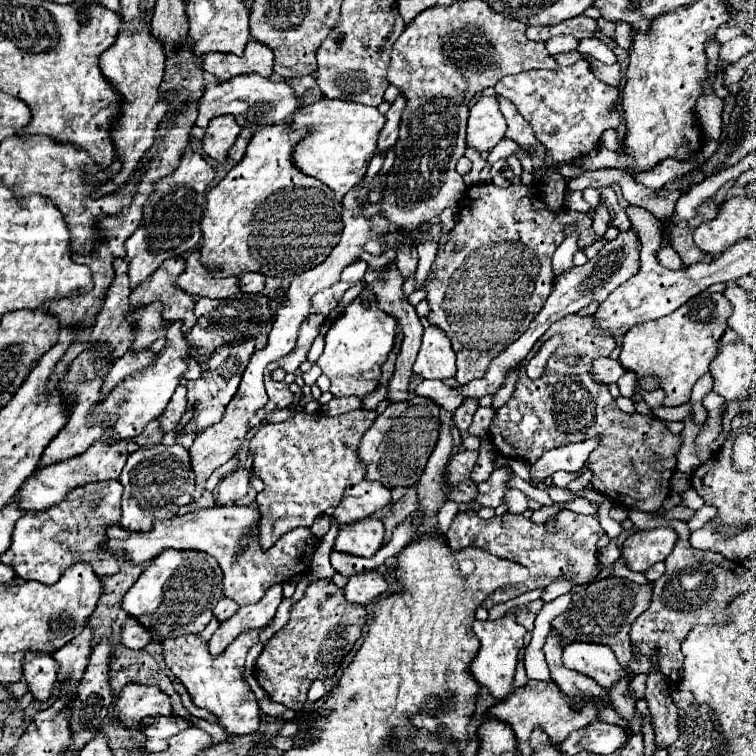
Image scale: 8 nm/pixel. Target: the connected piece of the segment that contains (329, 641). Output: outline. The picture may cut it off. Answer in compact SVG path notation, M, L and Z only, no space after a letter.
M314 580L304 598L292 604L288 624L278 630L256 660L254 676L274 702L290 710L302 710L312 680L326 680L336 674L342 658L352 650L366 624L366 608L348 604L344 592L332 580Z

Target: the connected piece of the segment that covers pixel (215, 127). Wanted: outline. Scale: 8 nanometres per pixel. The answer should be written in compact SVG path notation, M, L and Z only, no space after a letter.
M230 114L212 118L210 124L208 124L208 128L206 128L206 136L204 136L204 140L202 140L204 152L206 152L210 158L218 160L218 162L226 160L228 150L234 146L240 130L242 130L242 128L236 124L236 120L234 120Z

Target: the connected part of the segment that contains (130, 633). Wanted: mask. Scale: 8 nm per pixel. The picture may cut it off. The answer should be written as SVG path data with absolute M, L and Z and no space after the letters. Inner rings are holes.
M128 618L126 620L126 626L124 626L124 632L122 632L122 644L126 644L128 648L144 648L148 646L152 640L150 632L136 620L136 618Z

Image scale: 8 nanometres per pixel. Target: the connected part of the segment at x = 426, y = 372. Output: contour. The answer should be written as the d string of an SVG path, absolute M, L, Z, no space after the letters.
M434 324L424 328L422 346L414 362L414 374L436 380L446 380L456 374L456 354L450 346L450 338L446 338L446 334Z

